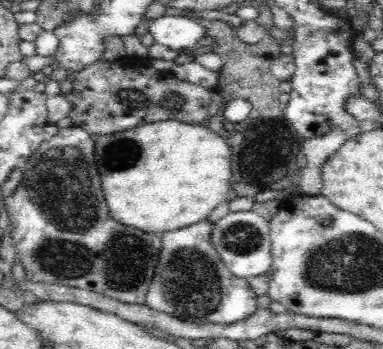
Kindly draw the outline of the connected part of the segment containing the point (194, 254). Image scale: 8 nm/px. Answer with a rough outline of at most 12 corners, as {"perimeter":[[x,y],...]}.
{"perimeter":[[206,218],[160,235],[145,305],[234,325],[259,297],[212,245]]}

